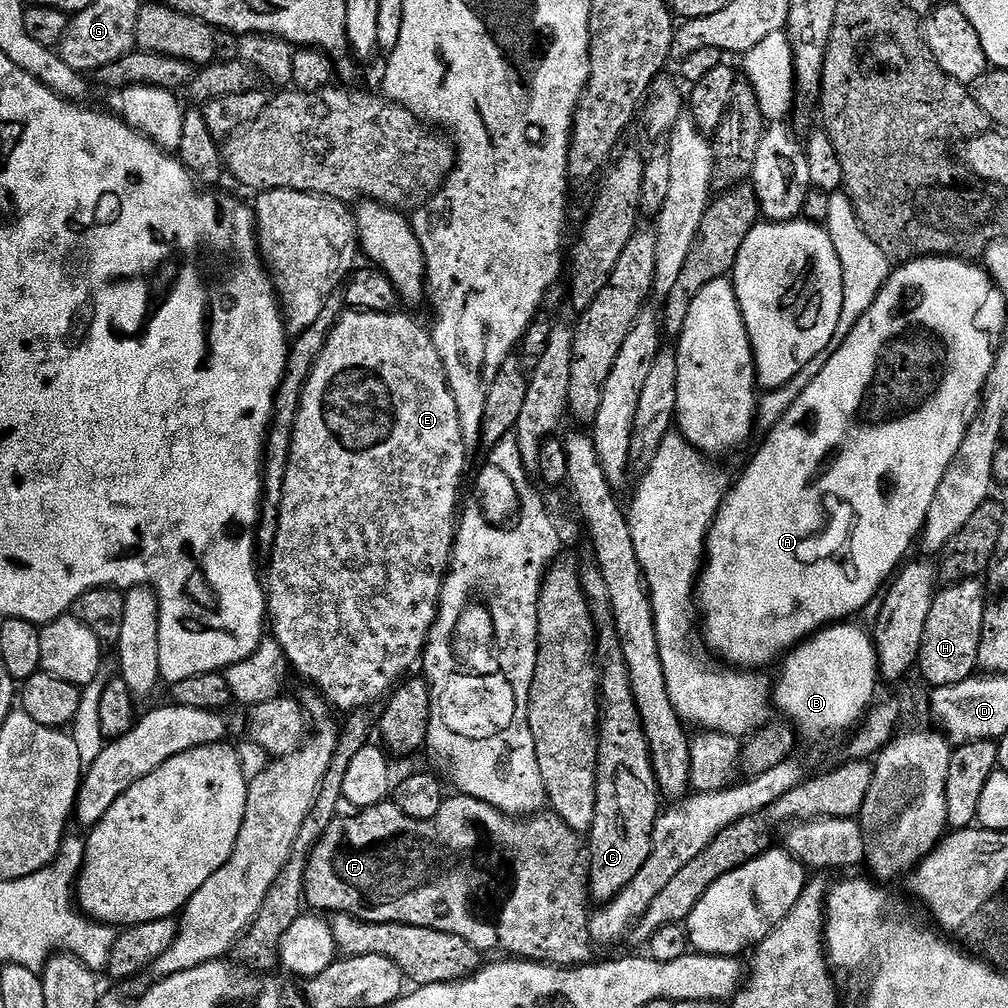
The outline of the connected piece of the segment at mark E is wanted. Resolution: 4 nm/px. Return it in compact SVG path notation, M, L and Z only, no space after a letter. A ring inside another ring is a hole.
M355 310L345 311L340 321L334 326L314 370L304 387L302 394L302 406L298 410L298 422L294 426L294 446L290 446L290 466L286 470L286 491L282 493L282 506L280 507L280 521L278 522L278 538L272 547L272 554L267 561L268 576L266 572L266 616L270 621L271 635L280 644L284 652L284 659L304 680L313 684L315 691L323 696L329 705L336 708L348 708L347 710L364 710L375 700L383 701L409 675L412 667L417 667L418 661L423 657L424 648L428 644L428 636L436 624L436 617L440 610L440 592L444 588L444 577L447 576L452 562L452 548L456 545L456 530L458 527L458 508L456 503L460 500L460 479L464 476L464 463L468 460L468 452L464 449L466 437L462 430L462 422L458 418L458 402L454 402L454 394L448 385L446 370L442 358L432 341L431 331L425 329L416 320L403 316L400 310L391 312L357 312Z

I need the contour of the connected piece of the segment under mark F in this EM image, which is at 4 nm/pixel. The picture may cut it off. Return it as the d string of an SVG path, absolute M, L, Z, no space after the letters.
M452 794L429 820L402 814L395 802L351 814L337 815L310 854L304 882L309 909L357 916L371 924L409 924L446 931L464 938L481 954L497 948L504 952L500 954L557 966L579 966L593 959L582 840L555 812L541 810L517 818L478 798Z

